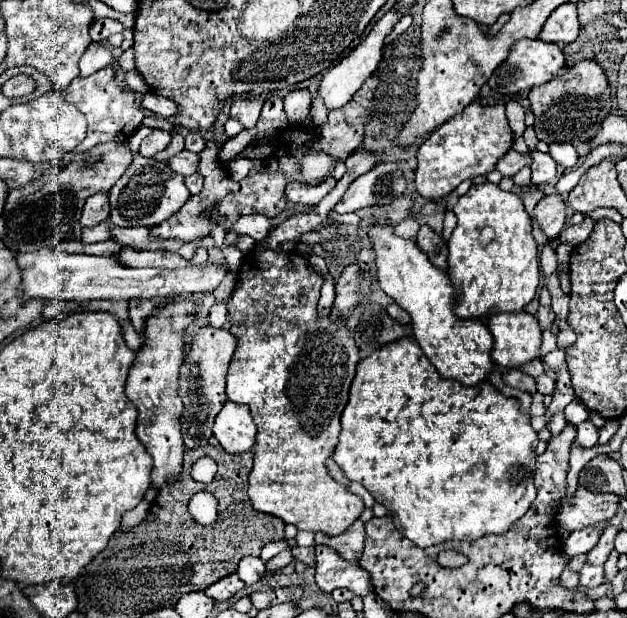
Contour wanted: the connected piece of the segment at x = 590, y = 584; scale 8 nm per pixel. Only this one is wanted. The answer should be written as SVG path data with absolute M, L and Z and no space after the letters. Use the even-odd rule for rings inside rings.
M585 564L581 568L581 582L579 582L579 586L583 586L583 588L595 588L595 586L603 584L603 580L605 580L603 566L589 566L589 564Z

